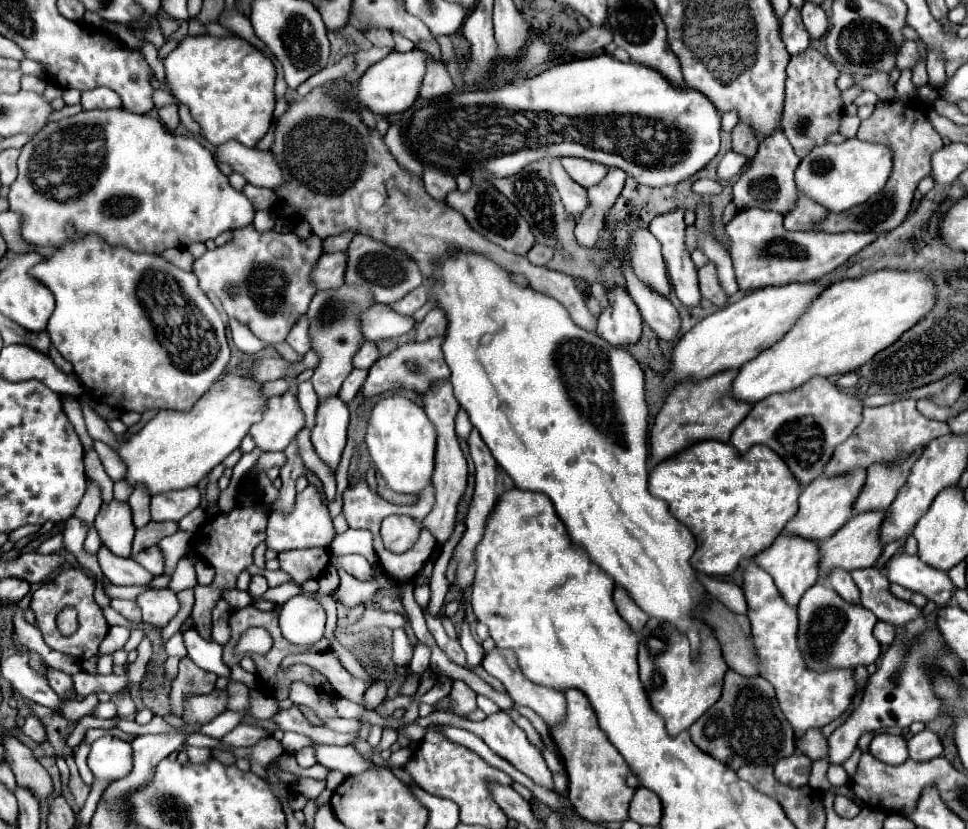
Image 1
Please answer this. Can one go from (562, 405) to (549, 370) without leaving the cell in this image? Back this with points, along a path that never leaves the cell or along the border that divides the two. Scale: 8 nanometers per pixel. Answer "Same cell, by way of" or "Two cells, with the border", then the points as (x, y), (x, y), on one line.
Same cell, by way of (554, 388)

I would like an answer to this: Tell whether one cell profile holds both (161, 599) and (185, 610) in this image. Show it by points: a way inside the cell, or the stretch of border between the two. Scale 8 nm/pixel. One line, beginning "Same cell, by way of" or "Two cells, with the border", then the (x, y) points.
Two cells, with the border (161, 628), (167, 626), (179, 611), (179, 599), (177, 597), (177, 594)

